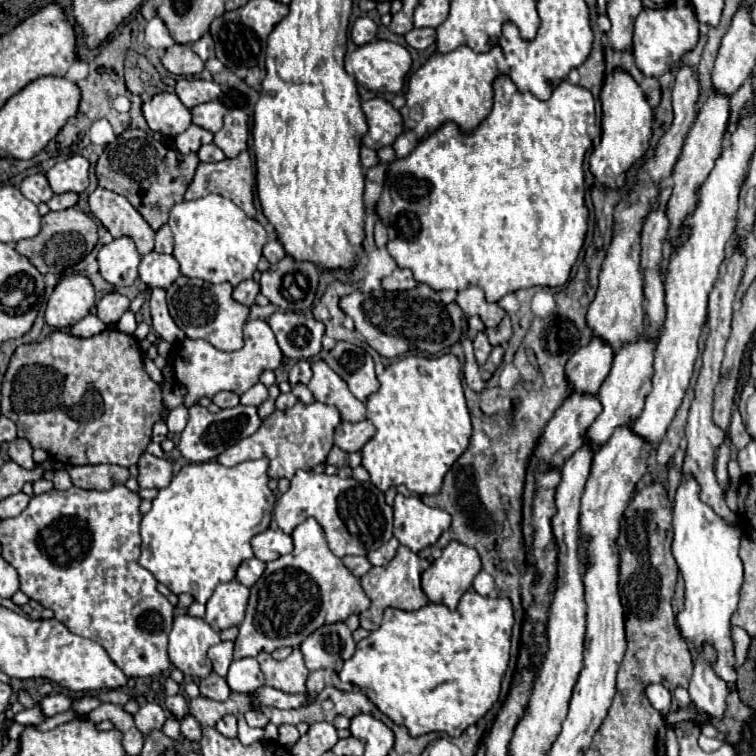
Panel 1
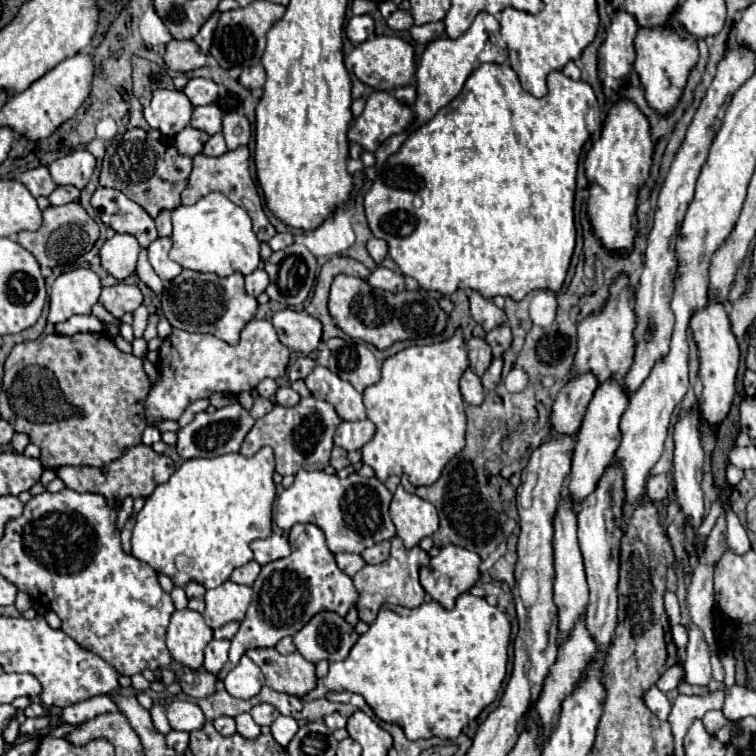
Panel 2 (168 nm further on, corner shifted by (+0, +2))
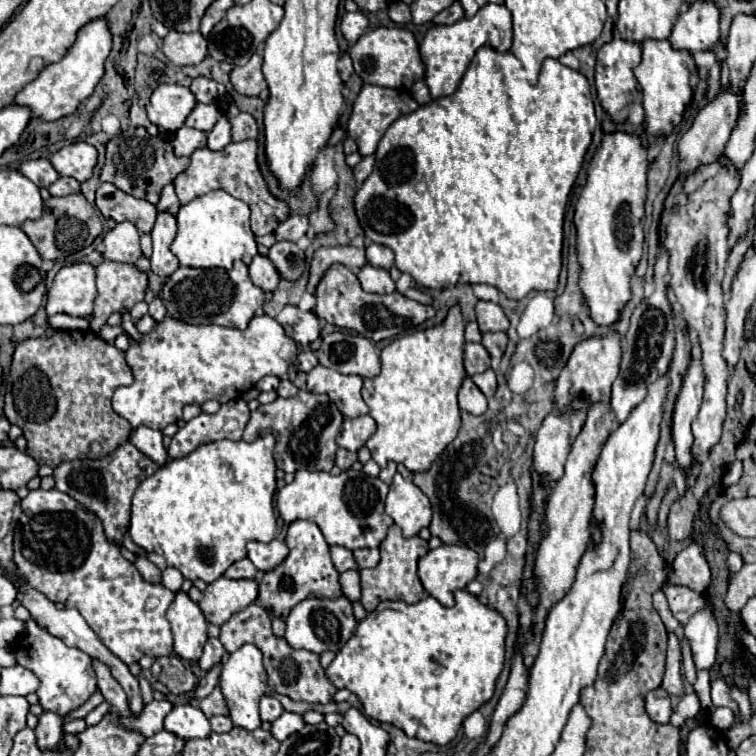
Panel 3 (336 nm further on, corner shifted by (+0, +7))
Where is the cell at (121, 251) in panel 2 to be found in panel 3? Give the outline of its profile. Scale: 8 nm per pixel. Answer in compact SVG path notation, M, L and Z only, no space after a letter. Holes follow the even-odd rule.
M123 221L117 223L103 239L105 243L105 253L103 257L109 261L119 261L119 263L135 263L141 257L141 247L139 247L139 231L133 223Z

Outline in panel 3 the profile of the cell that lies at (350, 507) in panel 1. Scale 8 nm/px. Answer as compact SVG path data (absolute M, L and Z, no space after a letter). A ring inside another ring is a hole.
M297 471L293 483L285 485L277 493L277 509L285 523L297 519L313 521L321 529L329 545L341 545L347 549L359 547L377 547L387 529L393 525L393 519L385 513L385 497L389 487L379 477L369 477L357 471L343 471L337 477L321 471Z

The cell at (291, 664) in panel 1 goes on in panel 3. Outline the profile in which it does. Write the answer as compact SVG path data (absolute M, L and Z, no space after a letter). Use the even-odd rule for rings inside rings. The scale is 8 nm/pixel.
M251 603L247 609L235 613L227 623L221 625L219 641L229 653L235 652L246 643L259 647L263 653L263 665L269 675L269 687L281 695L291 697L293 701L307 701L307 703L329 703L335 695L335 685L325 675L325 669L319 663L319 655L305 651L305 649L291 649L283 637L275 637L271 631L271 621L265 609L257 603Z

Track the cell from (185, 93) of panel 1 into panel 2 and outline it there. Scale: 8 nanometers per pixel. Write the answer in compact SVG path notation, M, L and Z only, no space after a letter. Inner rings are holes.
M191 78L185 84L183 94L189 98L189 102L193 106L213 104L217 100L217 84L213 80L207 80L207 78Z

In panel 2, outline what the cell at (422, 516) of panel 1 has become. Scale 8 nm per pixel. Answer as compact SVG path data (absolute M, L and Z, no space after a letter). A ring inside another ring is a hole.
M403 486L397 488L391 502L391 520L397 536L407 548L417 546L425 536L433 536L439 528L439 514L435 506L417 494L409 494Z

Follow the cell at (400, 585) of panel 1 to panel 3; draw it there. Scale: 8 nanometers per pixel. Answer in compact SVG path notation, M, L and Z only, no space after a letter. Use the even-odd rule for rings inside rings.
M391 525L387 531L387 537L379 545L381 561L375 569L363 569L361 571L361 603L365 611L373 611L381 601L405 601L405 603L417 603L423 599L425 589L417 577L417 561L429 551L427 541L423 541L419 535L405 539L401 529L397 525Z

